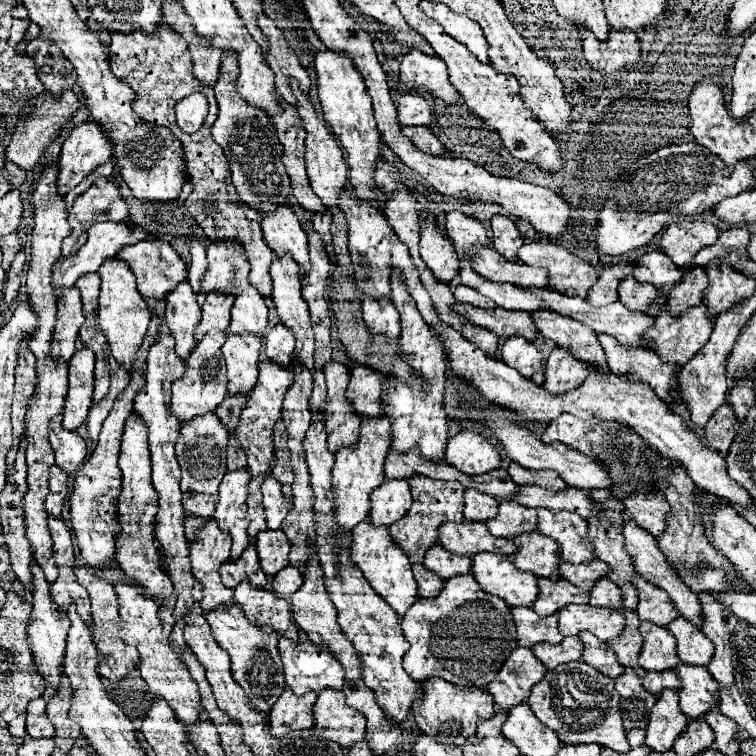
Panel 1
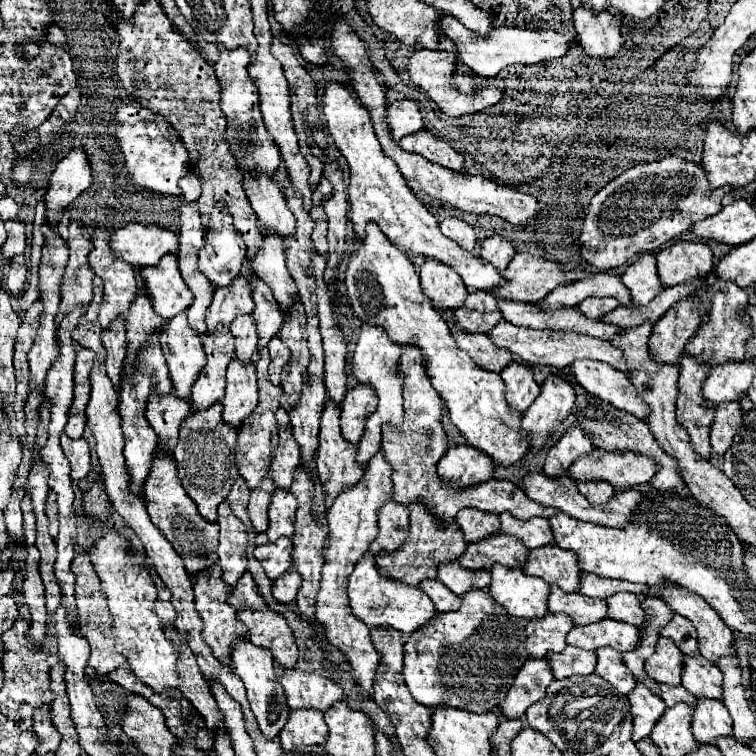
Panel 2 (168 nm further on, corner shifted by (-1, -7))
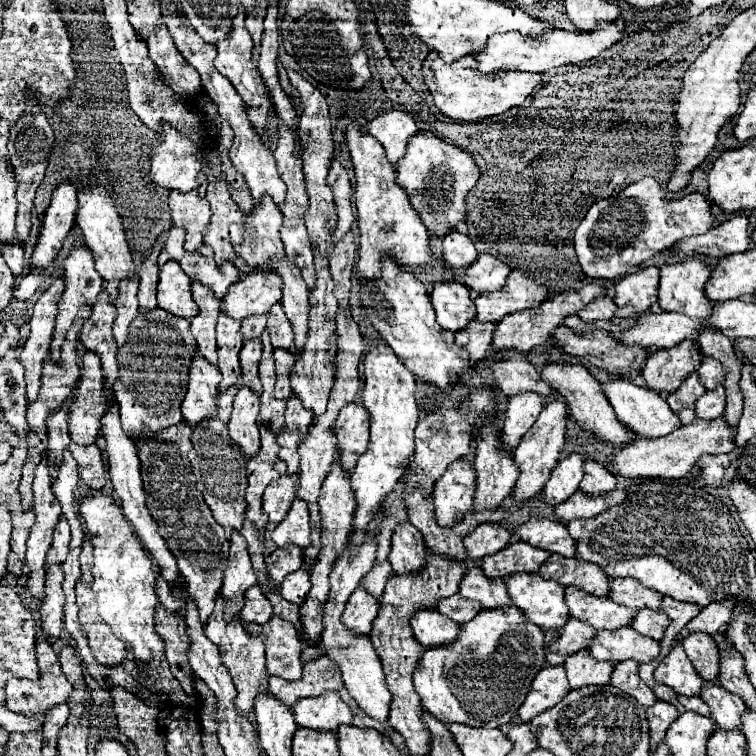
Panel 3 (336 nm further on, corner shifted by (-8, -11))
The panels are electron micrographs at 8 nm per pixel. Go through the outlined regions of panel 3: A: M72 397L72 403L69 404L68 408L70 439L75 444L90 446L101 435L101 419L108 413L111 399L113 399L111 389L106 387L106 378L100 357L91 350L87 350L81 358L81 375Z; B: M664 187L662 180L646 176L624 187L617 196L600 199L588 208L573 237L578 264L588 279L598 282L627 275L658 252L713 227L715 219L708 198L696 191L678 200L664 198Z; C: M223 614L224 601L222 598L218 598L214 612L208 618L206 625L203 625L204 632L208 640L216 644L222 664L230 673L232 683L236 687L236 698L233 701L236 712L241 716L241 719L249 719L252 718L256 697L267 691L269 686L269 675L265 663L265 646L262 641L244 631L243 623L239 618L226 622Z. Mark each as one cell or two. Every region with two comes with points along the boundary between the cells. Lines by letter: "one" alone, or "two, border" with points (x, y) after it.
A: one
B: one
C: one

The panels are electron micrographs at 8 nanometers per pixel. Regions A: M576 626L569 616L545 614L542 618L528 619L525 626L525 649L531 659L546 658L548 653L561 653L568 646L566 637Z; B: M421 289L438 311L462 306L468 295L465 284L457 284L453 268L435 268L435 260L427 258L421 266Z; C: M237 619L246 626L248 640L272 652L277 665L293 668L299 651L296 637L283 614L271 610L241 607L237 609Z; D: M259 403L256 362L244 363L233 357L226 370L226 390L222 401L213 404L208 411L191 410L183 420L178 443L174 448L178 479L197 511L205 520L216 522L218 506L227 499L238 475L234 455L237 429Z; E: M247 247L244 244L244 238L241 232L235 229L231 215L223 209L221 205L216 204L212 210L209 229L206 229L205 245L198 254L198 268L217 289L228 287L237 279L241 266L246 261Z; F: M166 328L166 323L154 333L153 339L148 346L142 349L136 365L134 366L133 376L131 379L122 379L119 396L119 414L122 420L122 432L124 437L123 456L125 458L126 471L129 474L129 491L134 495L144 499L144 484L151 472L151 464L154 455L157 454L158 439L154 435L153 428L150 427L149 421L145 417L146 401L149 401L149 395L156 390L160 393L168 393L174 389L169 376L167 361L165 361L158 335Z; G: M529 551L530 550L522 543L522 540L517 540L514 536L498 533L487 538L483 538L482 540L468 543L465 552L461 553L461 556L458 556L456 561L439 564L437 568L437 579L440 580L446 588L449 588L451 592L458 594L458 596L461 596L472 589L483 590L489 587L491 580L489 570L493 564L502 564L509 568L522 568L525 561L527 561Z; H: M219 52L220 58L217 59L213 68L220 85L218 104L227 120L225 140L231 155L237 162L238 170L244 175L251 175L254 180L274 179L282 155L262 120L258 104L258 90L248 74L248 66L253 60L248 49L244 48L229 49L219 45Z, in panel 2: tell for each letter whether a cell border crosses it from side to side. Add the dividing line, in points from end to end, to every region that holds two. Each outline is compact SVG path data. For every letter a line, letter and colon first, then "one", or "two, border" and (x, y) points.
A: one
B: one
C: one
D: two, border (222, 401), (221, 417), (236, 429)
E: one
F: one
G: two, border (455, 561), (463, 567), (471, 569), (484, 568), (488, 570)
H: one

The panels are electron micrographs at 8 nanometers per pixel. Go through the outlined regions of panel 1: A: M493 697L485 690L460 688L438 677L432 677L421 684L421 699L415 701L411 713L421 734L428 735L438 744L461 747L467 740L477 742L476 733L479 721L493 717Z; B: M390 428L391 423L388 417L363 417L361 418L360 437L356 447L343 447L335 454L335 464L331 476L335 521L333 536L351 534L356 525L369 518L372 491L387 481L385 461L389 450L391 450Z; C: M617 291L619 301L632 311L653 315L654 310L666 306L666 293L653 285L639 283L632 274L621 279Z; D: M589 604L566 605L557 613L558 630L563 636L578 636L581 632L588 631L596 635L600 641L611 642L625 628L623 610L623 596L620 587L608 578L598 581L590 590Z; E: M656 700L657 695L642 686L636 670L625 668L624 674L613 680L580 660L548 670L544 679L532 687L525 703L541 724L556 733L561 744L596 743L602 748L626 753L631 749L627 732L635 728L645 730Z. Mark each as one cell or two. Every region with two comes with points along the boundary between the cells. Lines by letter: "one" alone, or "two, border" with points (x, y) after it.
A: one
B: one
C: one
D: two, border (589, 604), (605, 606), (621, 610)
E: two, border (615, 680), (614, 685), (619, 695), (619, 712), (626, 732)

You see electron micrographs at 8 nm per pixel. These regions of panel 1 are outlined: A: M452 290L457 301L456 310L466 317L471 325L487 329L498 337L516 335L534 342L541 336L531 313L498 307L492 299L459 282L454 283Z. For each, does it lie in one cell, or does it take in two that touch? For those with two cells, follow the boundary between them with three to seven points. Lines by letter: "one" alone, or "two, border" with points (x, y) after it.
A: two, border (457, 302), (491, 309), (496, 306)

